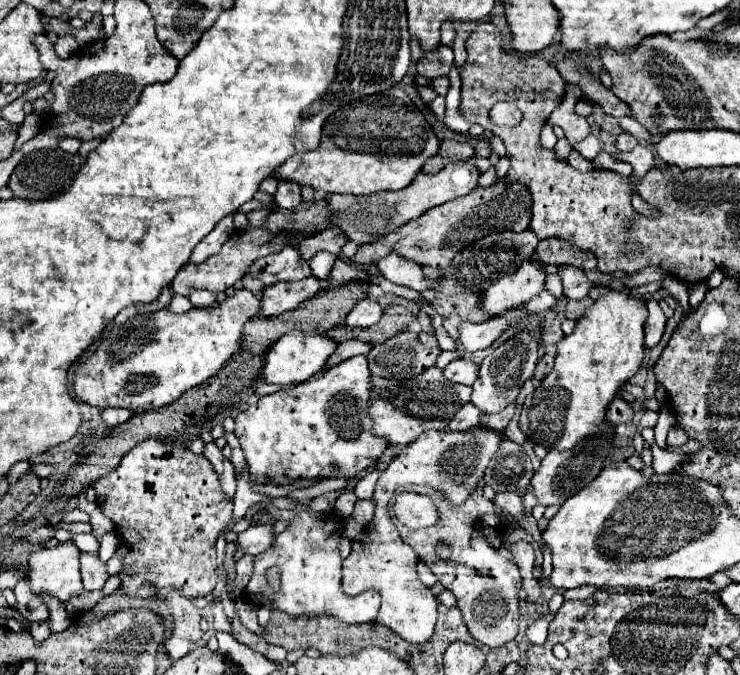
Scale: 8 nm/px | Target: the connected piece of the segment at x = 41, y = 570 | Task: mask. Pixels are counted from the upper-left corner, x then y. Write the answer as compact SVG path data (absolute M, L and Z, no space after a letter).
M60 543L54 549L38 549L28 559L26 579L32 593L42 599L46 593L66 601L82 591L80 549L74 543Z

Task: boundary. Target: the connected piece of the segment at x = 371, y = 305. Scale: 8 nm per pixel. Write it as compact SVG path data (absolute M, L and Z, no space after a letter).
M362 299L360 303L354 305L344 323L350 327L370 327L378 323L380 317L382 317L382 307L374 299Z

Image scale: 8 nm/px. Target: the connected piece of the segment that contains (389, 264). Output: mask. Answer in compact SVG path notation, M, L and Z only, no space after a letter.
M394 253L380 259L378 269L388 281L392 281L396 285L414 289L418 293L424 293L426 289L430 289L430 281L424 277L422 267L412 261L406 261L404 257L398 257Z

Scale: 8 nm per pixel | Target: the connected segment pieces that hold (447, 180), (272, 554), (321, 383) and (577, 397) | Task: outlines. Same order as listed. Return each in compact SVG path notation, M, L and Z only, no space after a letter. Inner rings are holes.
M456 161L456 163L446 165L436 175L418 173L416 179L400 191L380 191L380 193L362 195L362 197L326 195L324 201L328 207L330 225L338 227L348 241L358 243L358 245L366 245L366 243L372 243L372 241L380 239L382 235L398 229L400 225L420 217L430 207L436 207L436 205L442 205L446 201L452 201L456 197L468 195L476 187L478 177L480 177L480 173L470 161Z
M302 509L292 521L286 531L282 531L274 545L256 555L254 559L254 575L244 589L244 597L250 601L270 607L274 611L288 613L290 617L318 617L330 615L344 623L372 623L380 609L380 595L376 591L364 591L356 597L348 597L342 591L342 557L338 553L338 541L342 537L342 527L334 521L342 519L336 513L312 517L308 509ZM280 567L282 587L274 591L266 585L266 569Z
M356 355L346 361L342 361L336 367L330 367L322 371L318 377L310 377L308 381L284 389L272 395L260 397L256 405L250 405L246 411L238 413L234 435L240 441L240 447L244 451L244 457L248 461L248 473L256 483L274 483L274 485L292 485L296 481L322 481L332 477L344 477L350 479L358 471L368 469L378 461L378 457L388 447L386 437L376 437L372 433L372 419L368 417L368 397L372 393L372 375L368 369L366 355ZM344 403L344 435L340 435L338 427L334 427L338 421L338 415L332 415L332 407Z
M610 291L586 311L574 333L558 343L554 369L522 405L518 427L530 441L556 451L572 451L582 439L600 433L600 425L606 423L608 405L642 365L644 303L642 297Z

